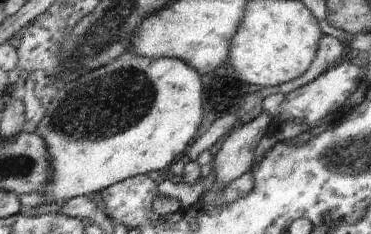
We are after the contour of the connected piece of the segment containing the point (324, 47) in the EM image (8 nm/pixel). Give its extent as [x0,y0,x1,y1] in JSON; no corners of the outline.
[280,34,346,95]

